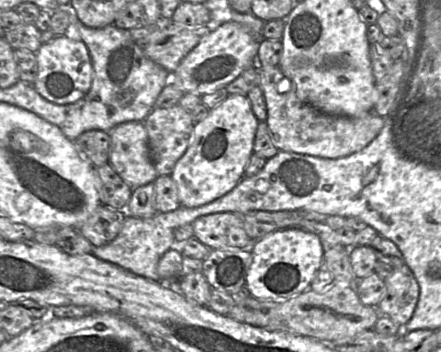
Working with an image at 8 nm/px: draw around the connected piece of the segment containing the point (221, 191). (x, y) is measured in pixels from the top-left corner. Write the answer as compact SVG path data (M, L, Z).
M240 94L228 95L209 111L205 119L195 123L190 145L170 175L177 185L182 207L196 208L208 204L230 192L242 180L254 153L258 124L250 101Z

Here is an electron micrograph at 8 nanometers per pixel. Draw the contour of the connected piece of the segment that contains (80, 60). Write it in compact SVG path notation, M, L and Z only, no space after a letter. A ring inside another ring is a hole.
M58 36L42 45L36 52L38 73L34 89L46 100L55 104L71 104L82 99L90 90L93 81L93 66L86 44L66 36Z

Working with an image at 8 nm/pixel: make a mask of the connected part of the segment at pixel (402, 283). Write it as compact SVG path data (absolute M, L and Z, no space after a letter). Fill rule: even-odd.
M406 264L394 268L393 273L384 282L385 292L376 308L381 316L404 326L411 320L416 309L419 284Z

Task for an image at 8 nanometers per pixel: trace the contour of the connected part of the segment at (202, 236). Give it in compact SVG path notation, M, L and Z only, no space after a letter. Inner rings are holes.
M220 212L199 217L193 223L194 237L213 249L250 248L253 240L244 229L242 214Z

